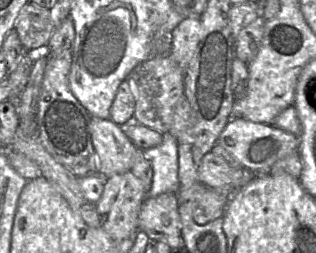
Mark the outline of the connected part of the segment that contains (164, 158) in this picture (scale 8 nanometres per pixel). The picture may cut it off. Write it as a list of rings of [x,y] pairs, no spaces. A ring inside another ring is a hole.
[[[169,132],[163,134],[160,145],[144,149],[144,156],[151,163],[153,177],[147,196],[177,193],[179,190],[178,143]]]

